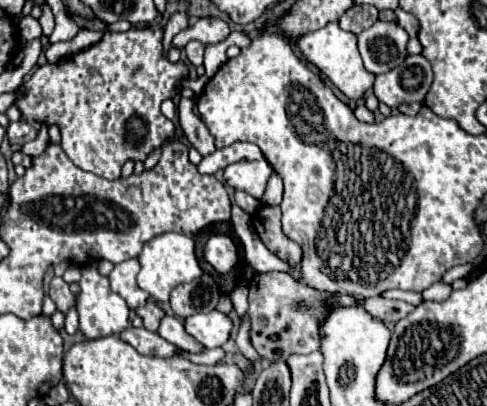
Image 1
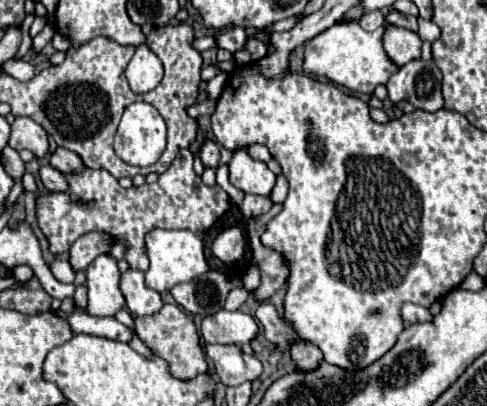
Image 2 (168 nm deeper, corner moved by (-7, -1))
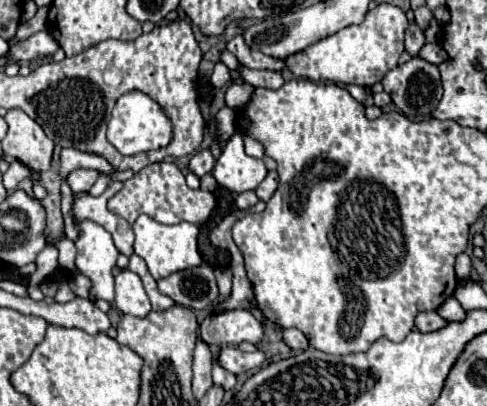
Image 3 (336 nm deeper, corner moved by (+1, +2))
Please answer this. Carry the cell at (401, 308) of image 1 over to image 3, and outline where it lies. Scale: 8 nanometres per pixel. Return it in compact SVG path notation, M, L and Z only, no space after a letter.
M432 311L432 313L420 313L416 317L416 327L422 333L426 333L426 331L438 331L438 329L442 329L446 325L448 325L448 321L444 317L440 317L436 311Z

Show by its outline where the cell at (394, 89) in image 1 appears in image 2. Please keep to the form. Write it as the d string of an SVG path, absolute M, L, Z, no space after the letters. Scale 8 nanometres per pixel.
M412 60L402 66L386 84L388 98L396 102L410 102L412 106L428 112L436 112L442 108L442 92L440 92L442 72L432 60Z

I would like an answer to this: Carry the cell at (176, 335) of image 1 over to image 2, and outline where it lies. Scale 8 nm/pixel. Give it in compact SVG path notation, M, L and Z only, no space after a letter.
M200 344L202 352L214 362L218 378L224 386L240 386L242 382L256 382L262 374L262 362L256 356L244 354L236 346Z

